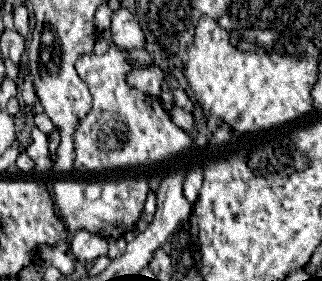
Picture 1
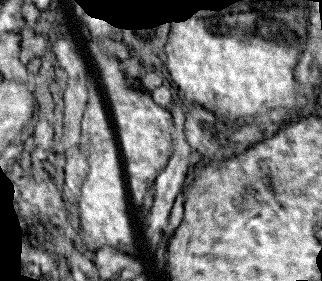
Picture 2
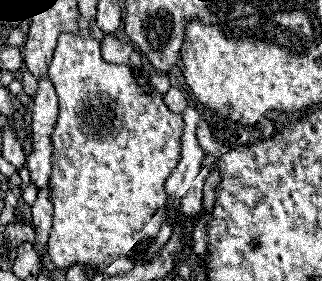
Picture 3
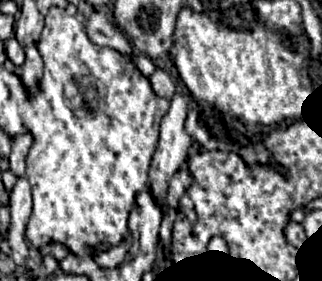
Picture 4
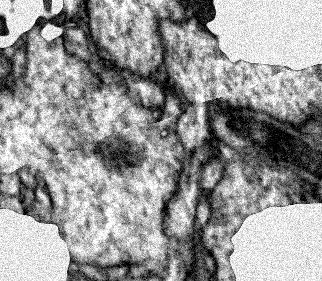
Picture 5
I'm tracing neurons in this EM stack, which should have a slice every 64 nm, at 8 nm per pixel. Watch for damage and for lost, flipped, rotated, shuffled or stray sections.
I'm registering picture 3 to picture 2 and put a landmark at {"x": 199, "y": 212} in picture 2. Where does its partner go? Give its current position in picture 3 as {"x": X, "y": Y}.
{"x": 231, "y": 195}

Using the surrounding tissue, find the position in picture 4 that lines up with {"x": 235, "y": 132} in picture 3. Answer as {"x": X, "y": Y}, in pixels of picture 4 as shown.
{"x": 219, "y": 119}

